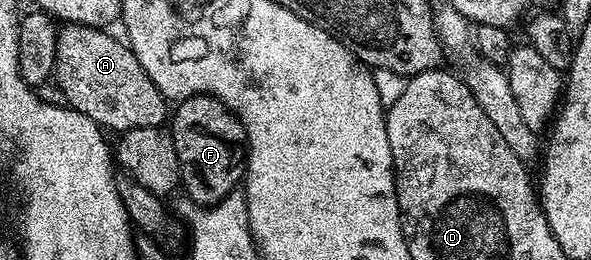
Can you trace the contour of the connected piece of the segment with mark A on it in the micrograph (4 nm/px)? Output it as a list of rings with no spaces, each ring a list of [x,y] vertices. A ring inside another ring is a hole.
[[[65,23],[57,30],[57,54],[55,55],[55,82],[65,92],[68,108],[87,115],[91,120],[101,126],[102,130],[138,129],[139,127],[151,127],[156,129],[164,126],[167,121],[167,98],[151,83],[147,71],[135,59],[132,49],[120,36],[112,37],[109,31],[96,25],[74,25]]]

